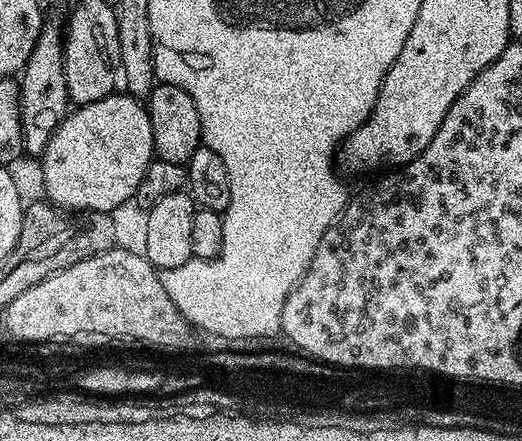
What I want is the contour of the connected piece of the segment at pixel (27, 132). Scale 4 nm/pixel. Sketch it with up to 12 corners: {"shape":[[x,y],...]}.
{"shape":[[47,18],[22,66],[22,146],[41,156],[71,110],[64,23]]}

